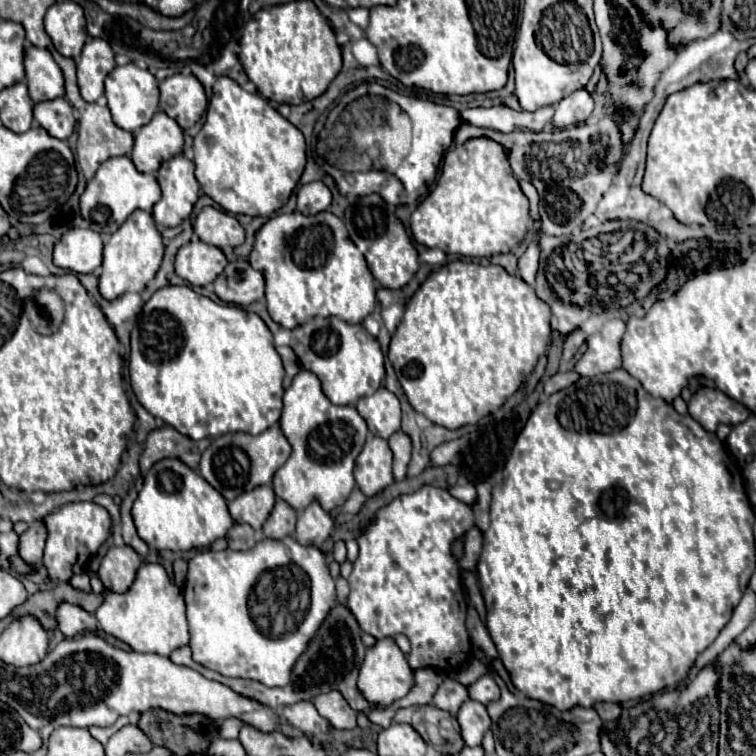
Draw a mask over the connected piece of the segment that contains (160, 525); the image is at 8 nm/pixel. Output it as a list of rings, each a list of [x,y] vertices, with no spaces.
[[[171,458],[157,462],[147,472],[143,488],[133,504],[133,520],[139,536],[151,548],[173,552],[207,548],[233,526],[225,498],[195,470]]]

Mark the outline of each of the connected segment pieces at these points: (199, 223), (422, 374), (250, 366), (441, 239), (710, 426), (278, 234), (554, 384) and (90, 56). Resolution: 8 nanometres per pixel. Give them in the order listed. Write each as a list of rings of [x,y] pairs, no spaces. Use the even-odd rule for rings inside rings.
[[[207,206],[197,214],[193,228],[203,242],[217,248],[239,246],[245,240],[245,230],[239,220],[229,212],[217,210],[213,206]]]
[[[455,260],[431,272],[407,302],[405,316],[391,338],[387,356],[409,404],[433,424],[453,430],[477,424],[483,416],[497,412],[519,390],[549,346],[549,320],[549,306],[537,298],[535,290],[523,278],[507,274],[501,266]]]
[[[165,286],[143,306],[139,316],[139,342],[131,344],[131,350],[129,374],[137,400],[147,412],[193,440],[227,432],[261,434],[281,416],[281,382],[285,370],[275,352],[269,328],[255,312],[231,304],[217,304],[207,296],[195,294],[189,286]]]
[[[473,138],[463,146],[453,146],[443,160],[443,172],[435,190],[419,204],[411,214],[411,232],[413,238],[429,248],[439,248],[447,254],[459,256],[495,256],[505,254],[513,244],[519,244],[531,222],[529,200],[521,192],[511,166],[507,162],[507,152],[497,142],[489,138]]]
[[[701,388],[689,402],[689,414],[709,432],[717,430],[719,424],[739,424],[741,420],[749,418],[749,410],[729,398],[727,394],[713,390],[713,388]]]
[[[329,210],[315,216],[291,212],[269,218],[255,234],[249,262],[265,278],[269,316],[283,328],[293,330],[307,320],[329,316],[361,324],[375,308],[375,280],[367,260],[351,242],[345,224]]]
[[[569,370],[569,372],[557,372],[555,376],[551,376],[547,382],[545,382],[545,394],[551,396],[553,392],[559,392],[571,384],[575,384],[581,376],[575,372],[575,370]]]
[[[89,38],[77,64],[77,80],[83,100],[97,102],[103,96],[103,80],[115,68],[115,54],[103,38]]]

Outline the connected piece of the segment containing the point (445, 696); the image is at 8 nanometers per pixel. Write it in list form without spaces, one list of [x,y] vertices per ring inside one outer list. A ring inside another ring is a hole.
[[[443,680],[441,686],[437,688],[435,696],[433,696],[433,702],[437,708],[441,710],[447,710],[451,714],[455,714],[455,710],[459,710],[459,706],[469,698],[467,694],[467,688],[463,684],[459,684],[457,680]]]

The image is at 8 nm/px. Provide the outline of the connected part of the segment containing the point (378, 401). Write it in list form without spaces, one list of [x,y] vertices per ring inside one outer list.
[[[385,386],[371,396],[363,396],[357,402],[357,412],[363,416],[369,430],[379,438],[389,438],[401,428],[399,400]]]

